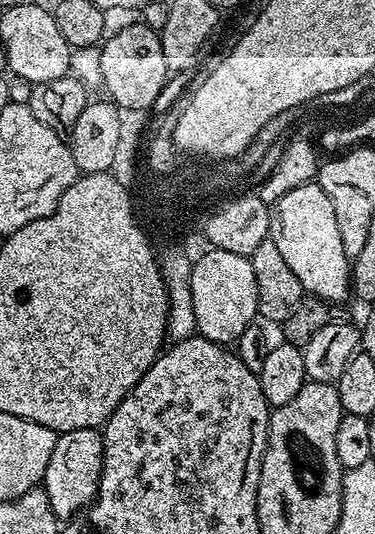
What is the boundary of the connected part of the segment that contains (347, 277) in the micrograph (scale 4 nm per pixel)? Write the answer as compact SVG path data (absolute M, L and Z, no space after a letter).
M317 182L297 186L297 190L289 190L285 198L274 204L269 239L284 256L289 270L297 274L297 282L301 282L304 293L320 296L328 302L343 302L347 292L349 296L352 291L353 264L341 246L341 234L337 231L333 202L329 202L325 190L321 190Z

